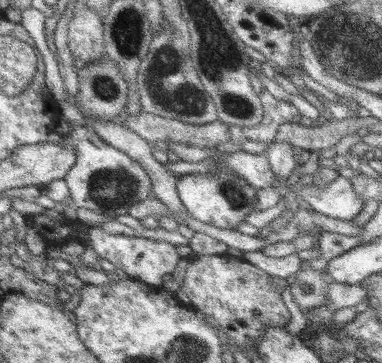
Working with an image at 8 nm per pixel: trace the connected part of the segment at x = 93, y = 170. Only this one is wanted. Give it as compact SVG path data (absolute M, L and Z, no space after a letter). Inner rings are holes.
M73 125L68 136L68 139L74 143L76 158L62 180L73 201L73 208L85 208L85 210L113 218L126 214L127 209L133 204L145 201L151 196L151 184L141 166L123 152L118 152L102 142L93 130L87 126Z

